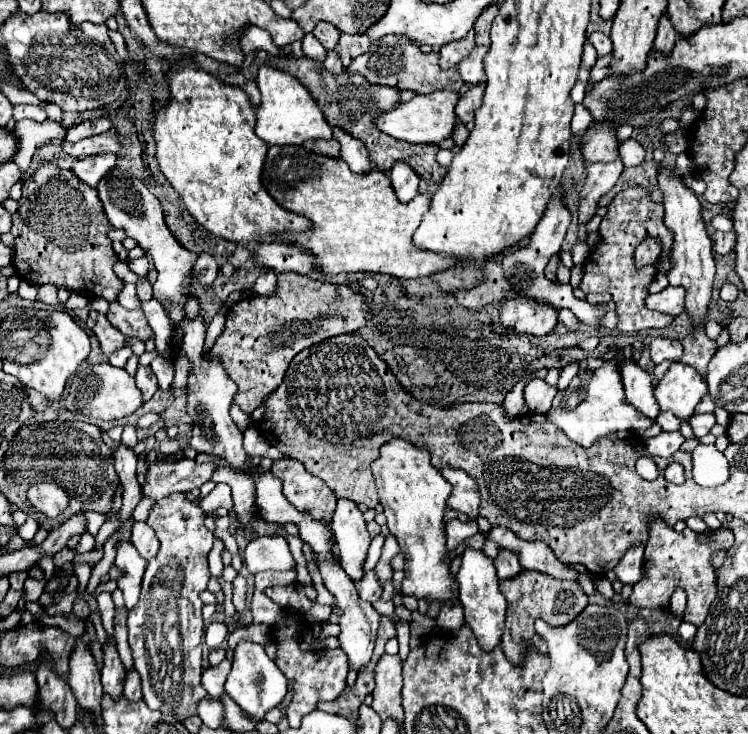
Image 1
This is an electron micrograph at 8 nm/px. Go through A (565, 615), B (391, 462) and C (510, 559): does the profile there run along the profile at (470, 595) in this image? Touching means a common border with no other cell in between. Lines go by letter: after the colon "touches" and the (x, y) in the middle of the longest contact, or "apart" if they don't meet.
A: touches (505, 610)
B: touches (457, 587)
C: touches (494, 569)

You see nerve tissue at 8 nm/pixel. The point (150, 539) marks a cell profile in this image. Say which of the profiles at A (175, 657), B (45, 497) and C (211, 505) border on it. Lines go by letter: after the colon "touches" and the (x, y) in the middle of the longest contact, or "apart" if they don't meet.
A: touches (157, 539)
B: apart
C: apart

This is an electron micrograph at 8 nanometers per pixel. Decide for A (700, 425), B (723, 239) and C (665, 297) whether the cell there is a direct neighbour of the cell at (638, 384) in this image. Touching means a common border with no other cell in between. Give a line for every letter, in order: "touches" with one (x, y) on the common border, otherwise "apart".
A: apart
B: apart
C: apart

